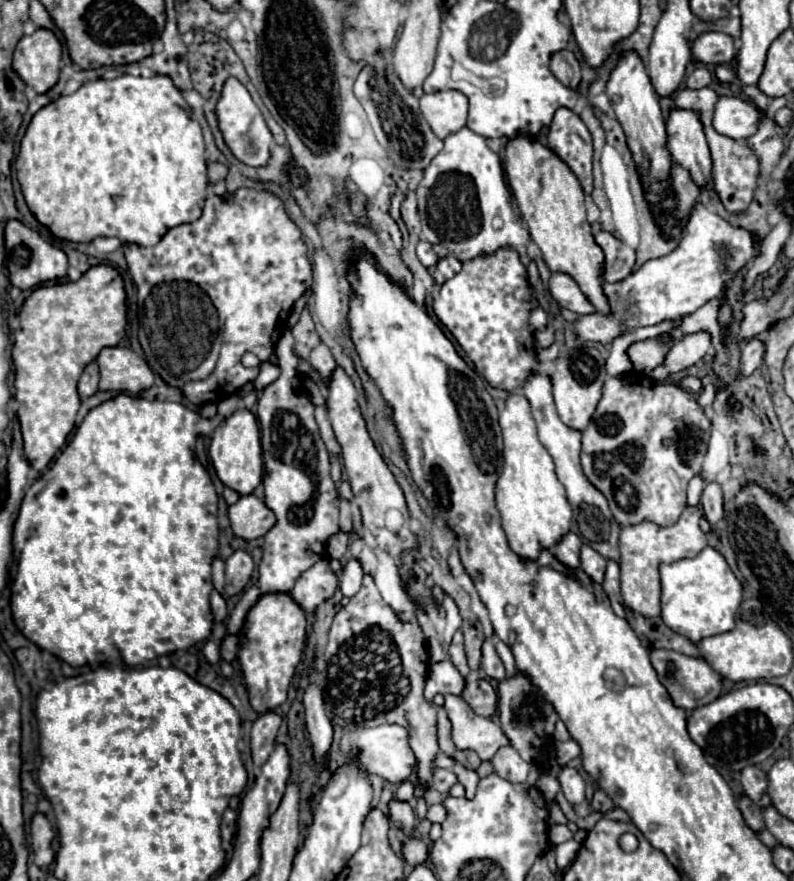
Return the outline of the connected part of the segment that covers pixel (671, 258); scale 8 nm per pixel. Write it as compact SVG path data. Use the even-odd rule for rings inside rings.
M695 202L683 230L683 238L671 254L647 260L639 270L631 272L621 282L603 282L611 318L627 328L639 328L693 314L705 302L717 298L733 280L735 272L755 258L755 242L757 238L751 232L731 226L721 216L711 212L703 202ZM717 254L721 260L717 260Z

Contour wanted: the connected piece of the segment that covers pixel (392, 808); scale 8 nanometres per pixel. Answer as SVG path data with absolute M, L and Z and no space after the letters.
M391 800L389 802L389 818L391 822L409 838L415 830L415 812L407 802L399 802L399 800Z

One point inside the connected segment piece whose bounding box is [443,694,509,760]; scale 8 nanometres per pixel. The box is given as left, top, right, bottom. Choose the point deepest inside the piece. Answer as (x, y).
(486, 738)

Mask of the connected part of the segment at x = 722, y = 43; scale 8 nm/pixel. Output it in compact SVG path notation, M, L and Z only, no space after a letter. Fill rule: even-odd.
M723 32L701 34L693 42L691 52L693 52L693 58L705 64L723 64L723 62L731 62L737 56L735 40Z

